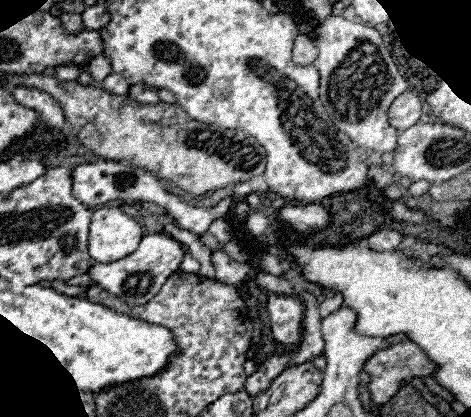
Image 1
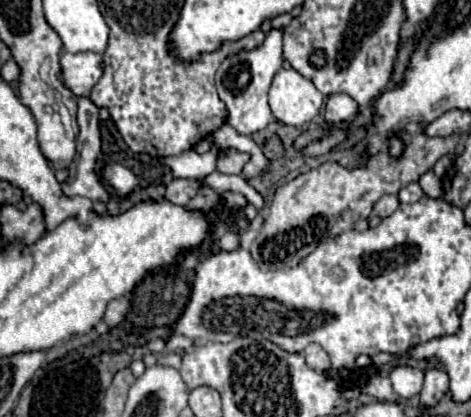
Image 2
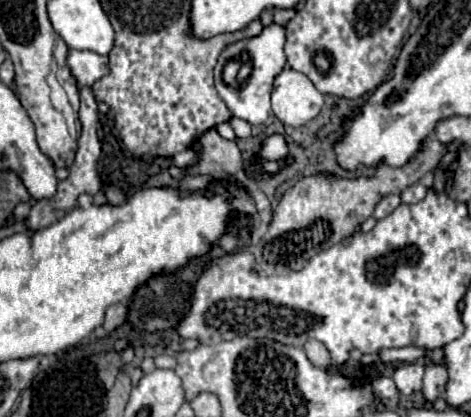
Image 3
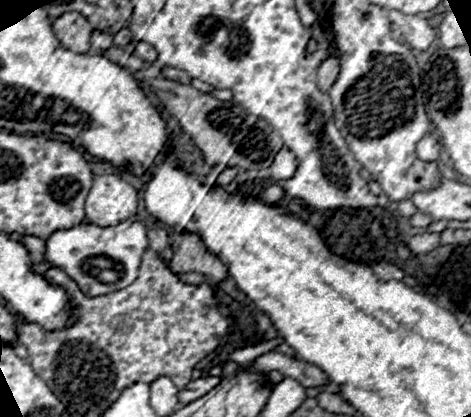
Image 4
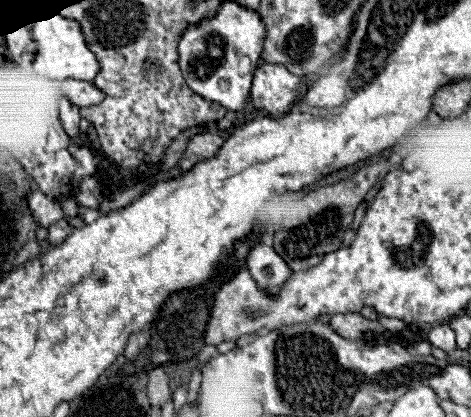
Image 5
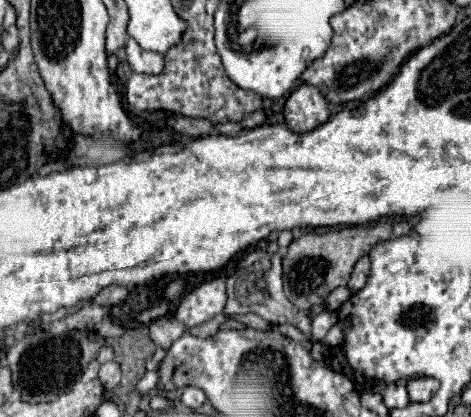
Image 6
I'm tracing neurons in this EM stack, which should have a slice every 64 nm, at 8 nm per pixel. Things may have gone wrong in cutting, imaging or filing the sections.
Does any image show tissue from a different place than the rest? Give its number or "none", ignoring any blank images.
none

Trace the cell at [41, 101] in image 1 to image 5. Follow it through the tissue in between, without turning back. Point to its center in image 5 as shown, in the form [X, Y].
[452, 102]

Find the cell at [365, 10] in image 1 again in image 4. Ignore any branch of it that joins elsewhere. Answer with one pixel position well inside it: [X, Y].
[417, 31]

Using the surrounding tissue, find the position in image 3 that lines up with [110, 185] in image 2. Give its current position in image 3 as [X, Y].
[110, 185]

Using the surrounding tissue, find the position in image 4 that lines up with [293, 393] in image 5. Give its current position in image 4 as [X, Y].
[400, 108]

